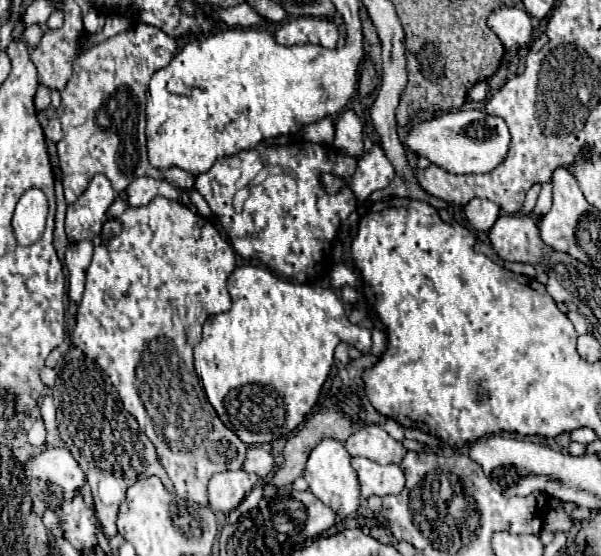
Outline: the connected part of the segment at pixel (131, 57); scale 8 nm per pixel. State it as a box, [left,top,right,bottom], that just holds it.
[57,23,193,203]

